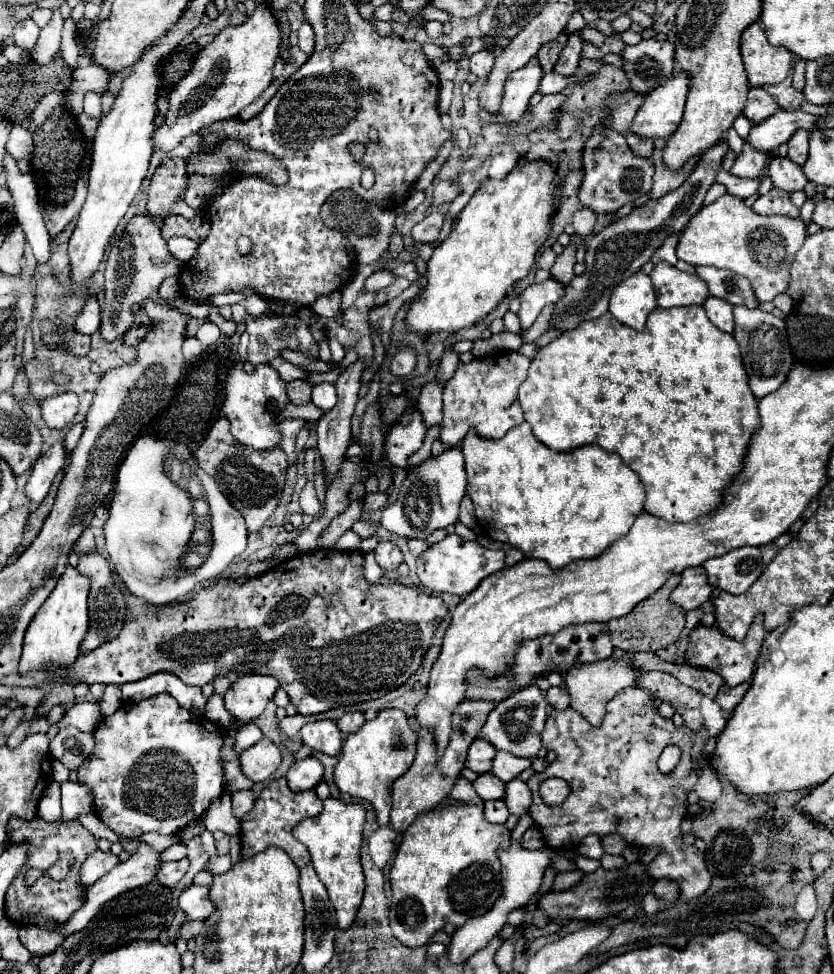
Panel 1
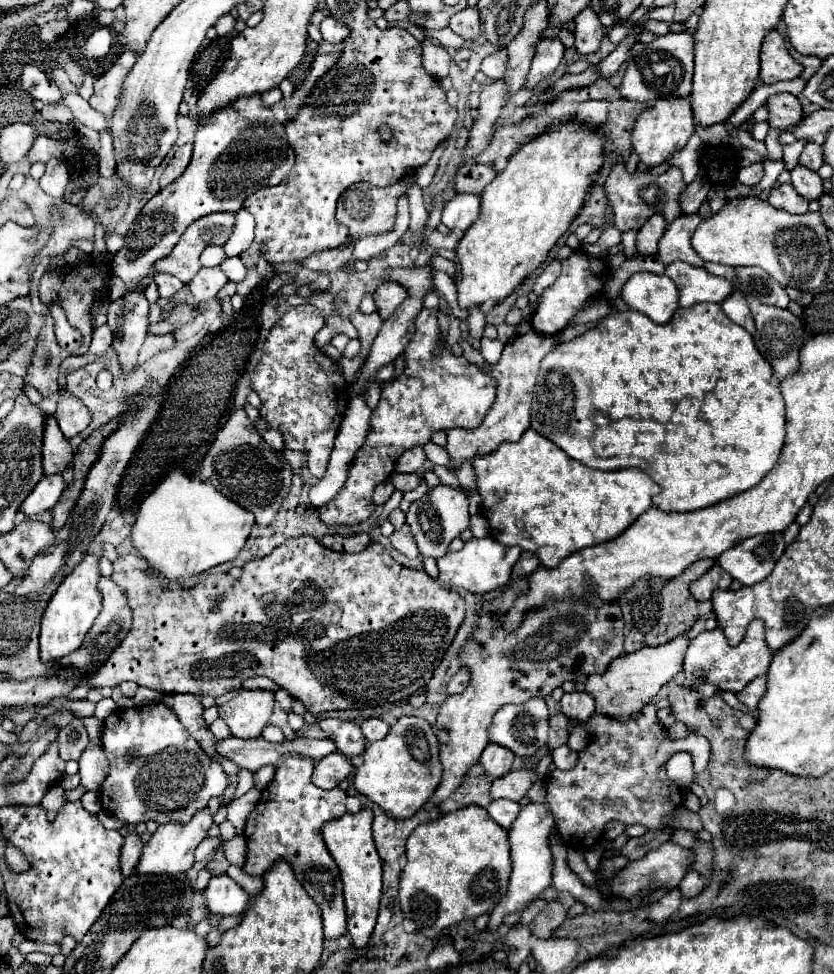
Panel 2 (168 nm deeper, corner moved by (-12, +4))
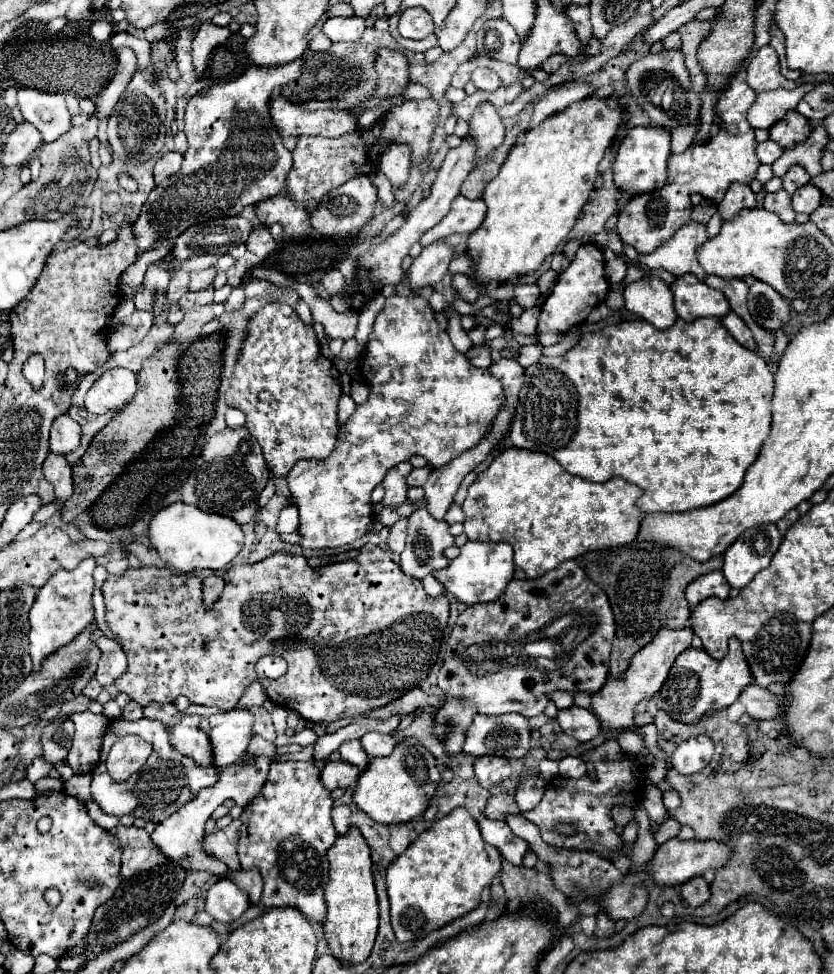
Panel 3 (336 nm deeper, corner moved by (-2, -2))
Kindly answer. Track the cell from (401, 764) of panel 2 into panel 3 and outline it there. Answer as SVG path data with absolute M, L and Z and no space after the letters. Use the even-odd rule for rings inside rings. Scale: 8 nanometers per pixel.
M406 737L394 747L394 751L388 757L372 757L368 761L366 769L358 777L352 801L376 823L398 825L426 811L430 799L434 797L438 781L440 781L438 761L416 737Z

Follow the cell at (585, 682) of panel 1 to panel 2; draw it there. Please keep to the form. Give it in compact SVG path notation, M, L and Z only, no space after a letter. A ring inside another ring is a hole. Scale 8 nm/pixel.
M684 635L676 637L676 641L668 641L668 645L648 647L630 655L620 655L608 665L604 675L590 675L586 681L586 693L592 695L596 703L596 713L614 717L618 721L626 721L632 713L638 713L646 703L652 701L652 697L660 691L662 685L666 685L676 673L682 671L688 643L690 639Z

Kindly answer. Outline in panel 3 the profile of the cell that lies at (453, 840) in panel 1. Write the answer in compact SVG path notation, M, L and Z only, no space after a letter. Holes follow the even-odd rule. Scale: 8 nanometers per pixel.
M462 807L420 833L386 869L392 927L398 941L418 941L428 933L468 915L480 905L480 895L502 871L502 855L480 835L478 823Z

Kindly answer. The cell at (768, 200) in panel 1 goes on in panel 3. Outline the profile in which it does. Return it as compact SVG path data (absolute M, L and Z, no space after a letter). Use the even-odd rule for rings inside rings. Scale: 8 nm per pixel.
M784 189L778 191L778 193L766 193L764 209L776 213L776 215L778 215L782 221L786 221L786 223L792 223L794 217L796 217L794 209L790 207L790 193L784 191Z

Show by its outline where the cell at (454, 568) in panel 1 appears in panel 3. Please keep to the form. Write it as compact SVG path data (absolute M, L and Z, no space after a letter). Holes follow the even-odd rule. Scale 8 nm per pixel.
M468 541L460 549L460 555L456 559L452 559L448 567L438 569L432 575L458 601L462 601L466 605L474 605L474 603L488 603L488 601L498 599L498 595L502 595L502 591L510 583L512 573L514 573L514 561L512 561L512 547L508 543Z

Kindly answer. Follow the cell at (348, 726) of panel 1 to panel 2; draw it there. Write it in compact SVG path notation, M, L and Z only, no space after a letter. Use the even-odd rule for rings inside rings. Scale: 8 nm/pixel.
M378 717L364 719L364 723L362 723L362 731L364 731L364 737L368 741L378 741L378 739L386 737L388 729L390 729L390 725L384 719L378 719Z

